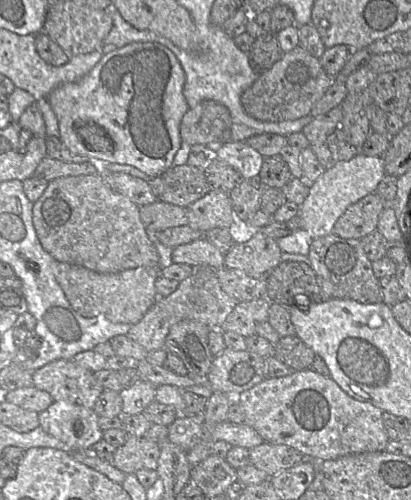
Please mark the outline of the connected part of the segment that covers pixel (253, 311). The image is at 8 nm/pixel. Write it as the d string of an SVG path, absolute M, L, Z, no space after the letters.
M266 297L238 302L219 330L237 333L245 338L256 334L257 325L268 321L270 304Z

